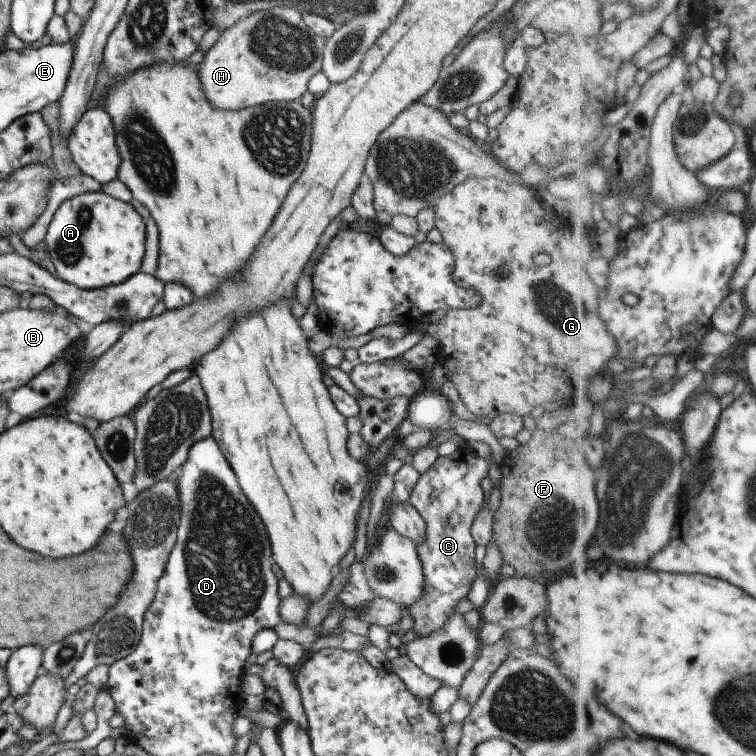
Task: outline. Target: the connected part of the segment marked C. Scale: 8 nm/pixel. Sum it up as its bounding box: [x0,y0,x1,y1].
[407,448,489,638]

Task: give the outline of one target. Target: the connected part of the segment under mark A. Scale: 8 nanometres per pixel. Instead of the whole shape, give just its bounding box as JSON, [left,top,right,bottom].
[43,191,144,290]

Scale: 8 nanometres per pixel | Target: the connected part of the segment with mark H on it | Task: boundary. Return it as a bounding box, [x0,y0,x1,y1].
[196,5,325,110]

